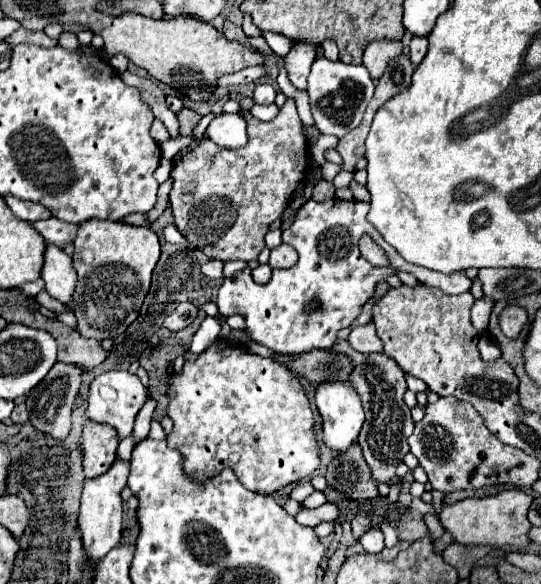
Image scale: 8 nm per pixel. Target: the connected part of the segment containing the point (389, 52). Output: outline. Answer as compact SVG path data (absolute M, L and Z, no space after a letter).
M372 41L364 51L364 67L368 69L372 81L378 81L378 77L384 73L388 59L402 53L400 41Z

